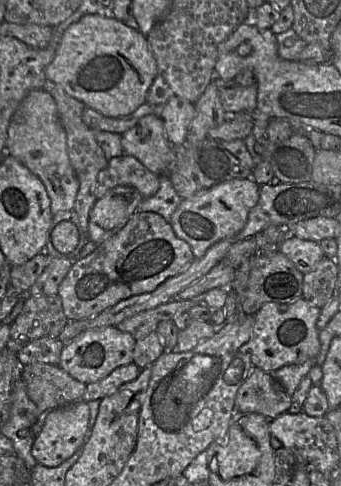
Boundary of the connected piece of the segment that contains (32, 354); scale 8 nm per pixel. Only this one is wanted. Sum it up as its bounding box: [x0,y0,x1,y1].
[16,338,64,366]

